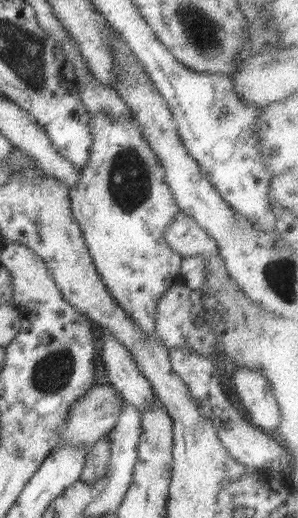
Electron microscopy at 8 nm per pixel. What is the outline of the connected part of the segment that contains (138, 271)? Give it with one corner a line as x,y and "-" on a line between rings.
89,112
90,156
82,167
78,182
68,191
72,217
77,221
84,241
93,258
97,273
101,276
107,292
115,298
119,307
130,315
136,327
145,335
156,337
158,301
167,297
170,288
179,277
183,257
175,252
167,240
167,225
183,212
177,207
169,186
164,180
164,169
159,158
145,141
137,124
125,118
103,112

